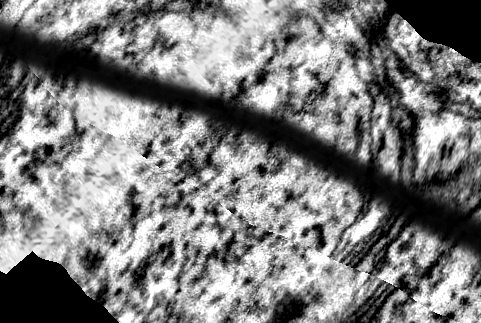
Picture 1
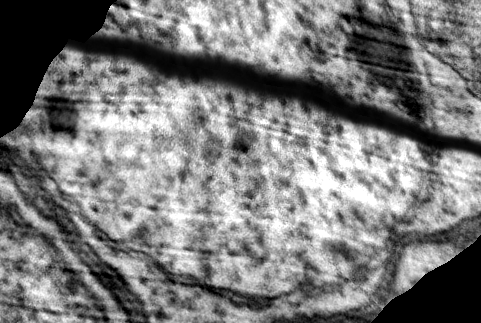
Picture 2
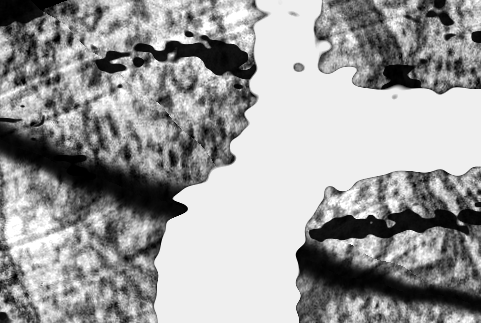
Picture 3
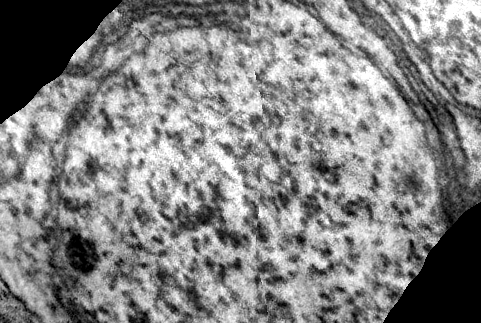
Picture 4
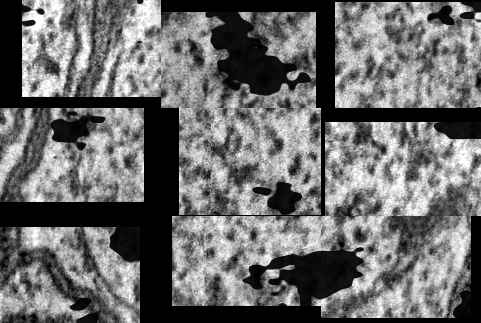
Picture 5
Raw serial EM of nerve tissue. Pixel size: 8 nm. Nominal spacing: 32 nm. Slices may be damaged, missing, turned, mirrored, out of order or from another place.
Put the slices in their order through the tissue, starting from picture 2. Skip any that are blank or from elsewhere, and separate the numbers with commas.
2, 5, 1, 4, 3

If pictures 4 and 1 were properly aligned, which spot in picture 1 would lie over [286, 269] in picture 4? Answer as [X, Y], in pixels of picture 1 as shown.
[167, 217]

